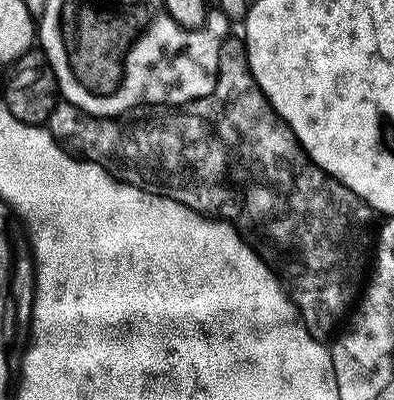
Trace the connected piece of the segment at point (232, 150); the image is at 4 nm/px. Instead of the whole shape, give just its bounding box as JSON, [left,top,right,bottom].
[48,35,372,341]

